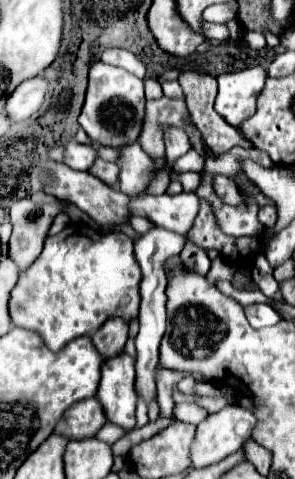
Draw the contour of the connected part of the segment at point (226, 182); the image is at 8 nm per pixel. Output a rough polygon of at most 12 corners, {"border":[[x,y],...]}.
{"border":[[212,176],[216,196],[230,206],[244,204],[230,178]]}

